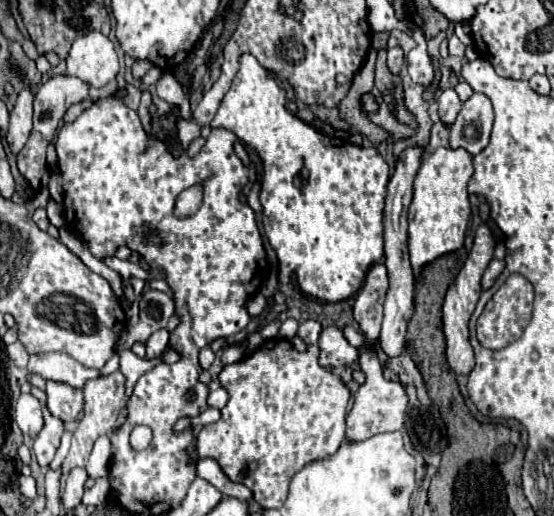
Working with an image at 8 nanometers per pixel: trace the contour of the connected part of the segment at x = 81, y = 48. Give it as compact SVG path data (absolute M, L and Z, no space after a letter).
M91 31L79 37L69 51L67 75L73 75L89 87L103 87L115 79L119 71L119 59L113 43L99 31Z

